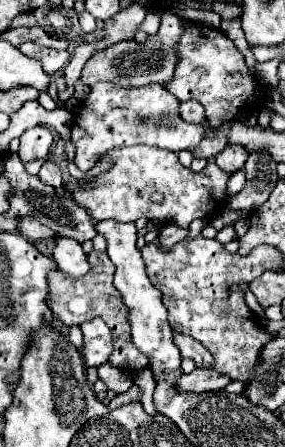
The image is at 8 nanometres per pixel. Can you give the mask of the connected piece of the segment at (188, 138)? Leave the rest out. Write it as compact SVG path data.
M97 82L77 108L71 124L71 142L75 146L75 164L81 172L89 172L97 158L109 148L147 144L171 152L195 150L205 138L205 132L203 124L189 124L181 118L179 100L161 84L123 88L111 82Z

